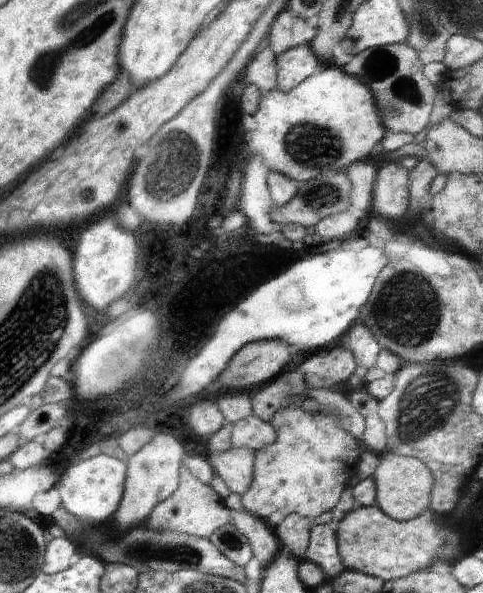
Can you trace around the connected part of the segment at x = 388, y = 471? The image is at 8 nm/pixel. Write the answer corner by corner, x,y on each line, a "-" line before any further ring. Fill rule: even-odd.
387,450
380,457
380,465
372,476
376,486
376,506
380,511
395,520
409,520
429,513
434,477
428,465
418,458
399,456

